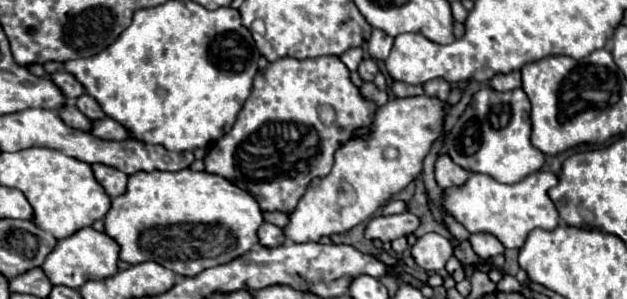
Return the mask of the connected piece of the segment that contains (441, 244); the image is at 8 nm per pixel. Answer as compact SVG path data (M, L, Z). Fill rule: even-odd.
M425 233L413 245L413 257L425 271L441 271L451 255L451 241L439 233Z

